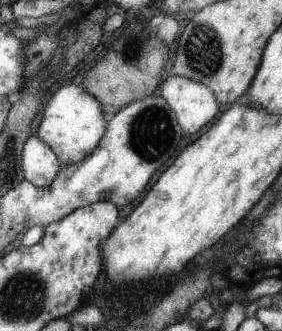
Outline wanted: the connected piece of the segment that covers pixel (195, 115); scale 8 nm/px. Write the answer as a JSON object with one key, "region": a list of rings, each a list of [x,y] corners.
{"region":[[[172,75],[163,82],[160,95],[167,99],[188,134],[198,134],[220,112],[219,101],[211,88],[194,79]]]}

